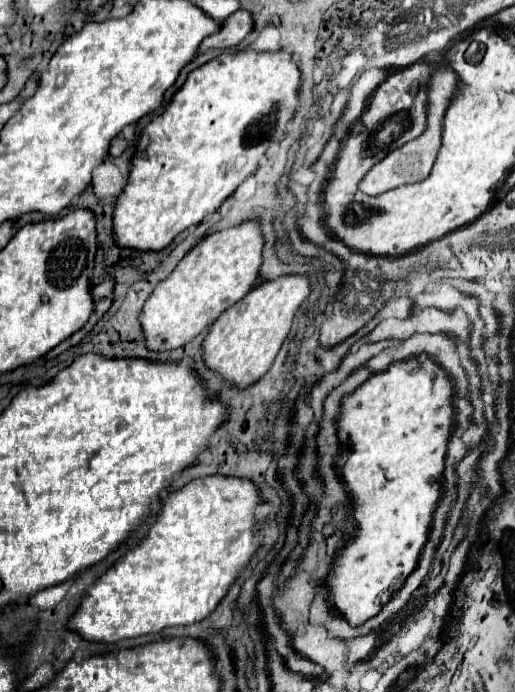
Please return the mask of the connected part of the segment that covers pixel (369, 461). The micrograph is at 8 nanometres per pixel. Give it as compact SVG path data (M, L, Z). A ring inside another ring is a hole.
M420 355L420 357L414 357L410 361L402 361L402 363L394 363L390 365L390 369L386 373L374 373L366 383L362 383L356 391L352 391L350 395L346 395L342 399L342 405L340 405L340 415L338 415L338 421L342 421L342 429L346 431L348 435L348 441L346 441L346 463L344 467L338 471L338 475L342 477L342 483L346 483L346 493L350 493L350 511L352 511L352 517L354 517L354 525L358 525L358 529L354 529L354 533L350 535L350 541L346 541L346 545L342 547L342 553L338 553L338 557L334 557L334 561L330 563L330 573L326 575L326 581L324 581L324 587L328 589L328 607L336 613L340 613L352 627L356 625L362 625L364 621L368 621L370 617L378 615L380 613L380 607L404 585L406 577L416 569L418 565L418 547L410 545L410 541L402 543L404 537L402 537L402 529L414 529L414 533L428 533L430 531L430 519L432 519L432 513L436 509L436 503L440 499L440 493L442 493L442 471L444 471L444 457L446 457L446 445L448 445L448 439L450 439L450 433L454 429L454 421L452 421L452 415L454 415L454 409L452 409L452 395L454 395L454 387L452 387L452 381L448 379L448 375L444 373L444 369L440 365L436 365L430 357L426 355Z

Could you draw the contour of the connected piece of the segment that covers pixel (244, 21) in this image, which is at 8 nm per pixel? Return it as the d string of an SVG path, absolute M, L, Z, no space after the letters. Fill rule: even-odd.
M236 11L230 17L226 17L220 23L218 33L206 37L202 45L198 47L198 53L204 53L208 49L228 49L238 45L250 31L252 31L252 15L246 11Z

